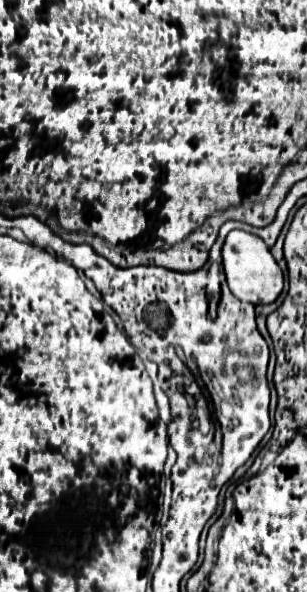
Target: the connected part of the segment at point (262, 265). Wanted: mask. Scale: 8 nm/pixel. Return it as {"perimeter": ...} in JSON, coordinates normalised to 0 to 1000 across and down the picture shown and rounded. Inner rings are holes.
{"perimeter":[[[759,389],[739,395],[726,412],[726,456],[759,500],[818,514],[883,514],[922,490],[922,459],[883,432],[870,412],[805,392]]]}

